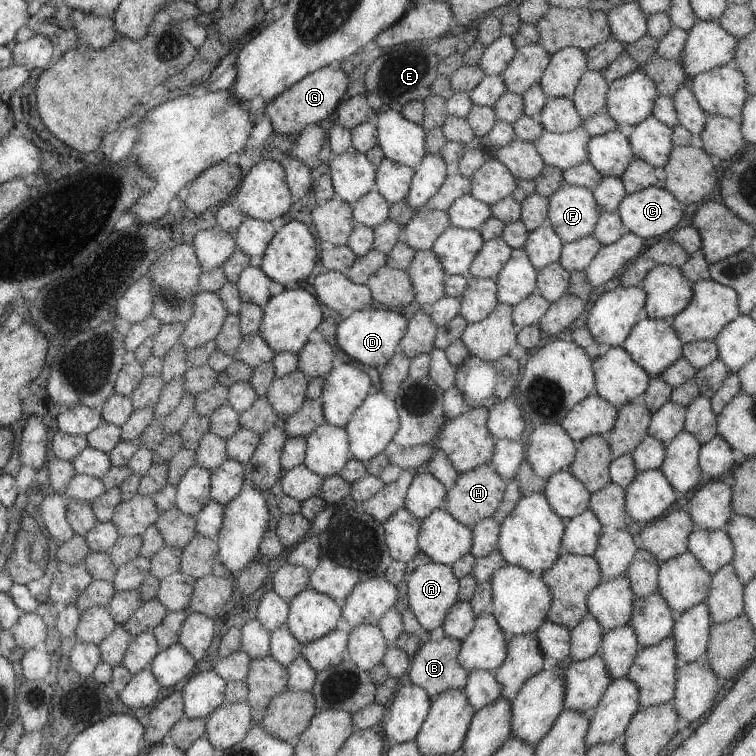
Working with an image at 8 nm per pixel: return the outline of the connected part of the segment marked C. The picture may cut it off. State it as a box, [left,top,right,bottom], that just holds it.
[615,187,685,239]

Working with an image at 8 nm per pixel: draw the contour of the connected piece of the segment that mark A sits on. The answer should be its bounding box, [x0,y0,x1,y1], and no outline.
[404,561,458,633]

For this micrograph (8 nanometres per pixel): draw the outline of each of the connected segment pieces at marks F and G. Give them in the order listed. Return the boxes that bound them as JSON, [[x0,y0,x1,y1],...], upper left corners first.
[[545,182,599,244],[260,66,348,136]]

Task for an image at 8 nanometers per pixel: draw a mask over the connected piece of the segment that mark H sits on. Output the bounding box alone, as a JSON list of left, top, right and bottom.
[443,464,507,528]

